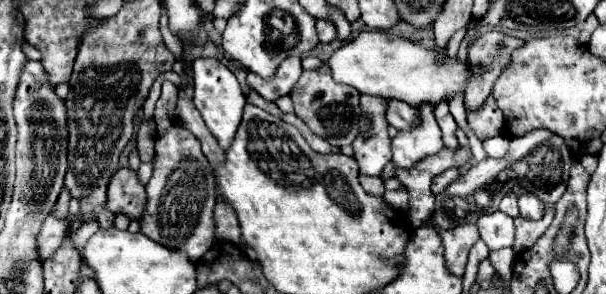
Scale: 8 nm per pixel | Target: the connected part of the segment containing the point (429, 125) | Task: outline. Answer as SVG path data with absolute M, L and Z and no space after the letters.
M421 106L419 108L419 128L413 128L411 132L399 132L391 142L393 152L393 164L401 170L413 168L419 160L437 154L443 148L441 130L433 116L433 106Z

